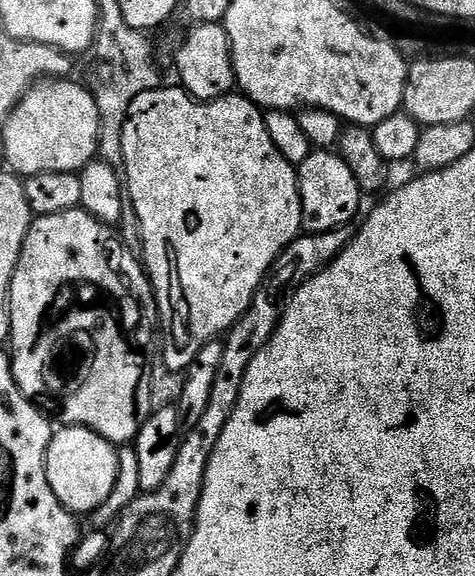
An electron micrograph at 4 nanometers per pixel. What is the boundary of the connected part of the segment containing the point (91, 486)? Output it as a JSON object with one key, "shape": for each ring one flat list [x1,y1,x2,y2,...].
{"shape":[[64,426,57,429,45,456,46,476,54,496,76,516,91,515,102,504,106,504,106,496,114,492,114,484,118,480,117,447,107,442,101,434,85,426]]}

